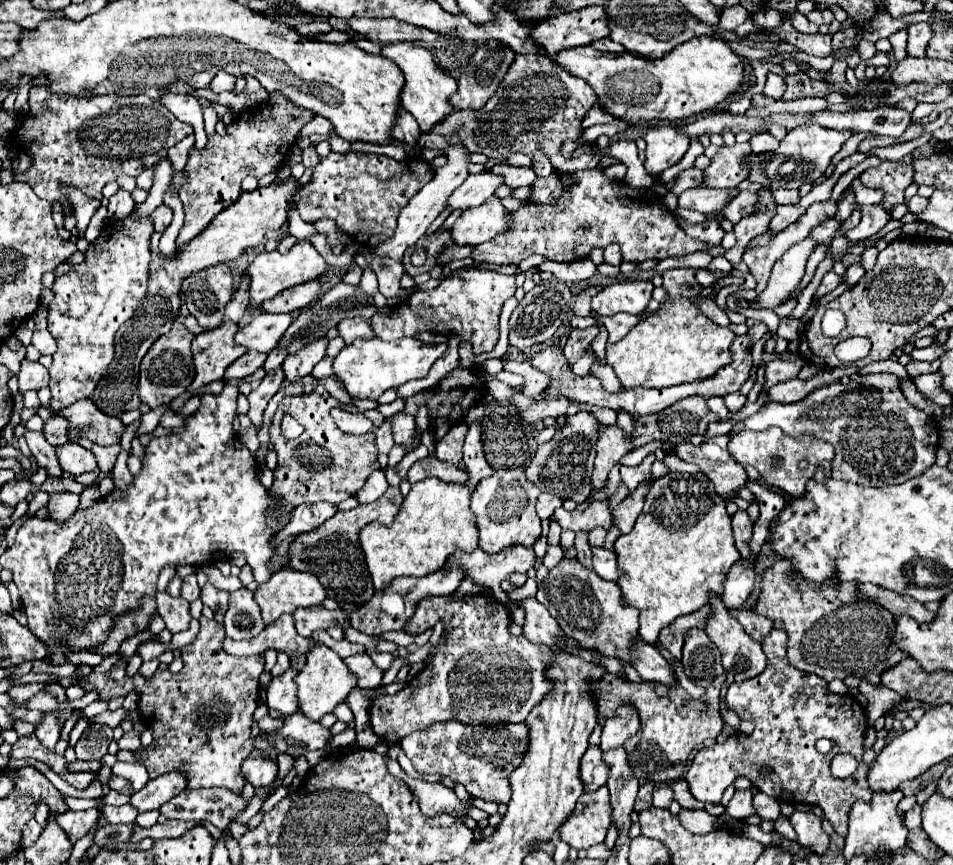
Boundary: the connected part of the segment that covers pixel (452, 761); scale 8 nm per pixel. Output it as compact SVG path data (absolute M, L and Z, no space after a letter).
M453 719L407 735L401 739L401 749L407 753L417 773L445 775L457 783L463 783L473 797L495 803L509 803L509 773L521 763L527 751L527 733L529 729L525 723L473 727Z

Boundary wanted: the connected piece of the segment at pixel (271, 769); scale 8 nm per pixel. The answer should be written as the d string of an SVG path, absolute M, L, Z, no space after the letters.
M261 753L249 755L243 761L243 775L253 787L265 787L277 777L277 761L263 757Z

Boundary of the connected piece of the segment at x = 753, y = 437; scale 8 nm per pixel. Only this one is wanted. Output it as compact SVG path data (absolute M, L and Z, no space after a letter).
M769 427L767 431L749 431L749 429L739 431L729 441L729 453L735 457L735 461L755 467L767 485L785 491L789 497L805 493L805 483L813 477L817 467L823 467L825 469L823 473L827 477L831 475L831 459L833 459L831 443L823 439L813 439L809 435L789 437L781 433L779 427Z

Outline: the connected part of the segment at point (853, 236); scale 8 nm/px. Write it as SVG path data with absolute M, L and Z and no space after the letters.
M869 205L869 207L861 207L861 223L845 233L845 239L855 243L855 241L863 241L869 239L871 235L875 235L881 227L887 225L889 215L881 205Z

